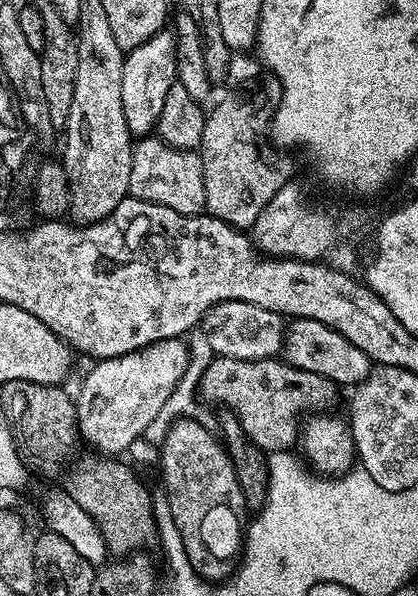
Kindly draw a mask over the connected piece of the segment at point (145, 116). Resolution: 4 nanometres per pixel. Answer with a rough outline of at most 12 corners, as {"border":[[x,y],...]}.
{"border":[[175,37],[126,53],[122,109],[132,137],[156,131],[177,83]]}

